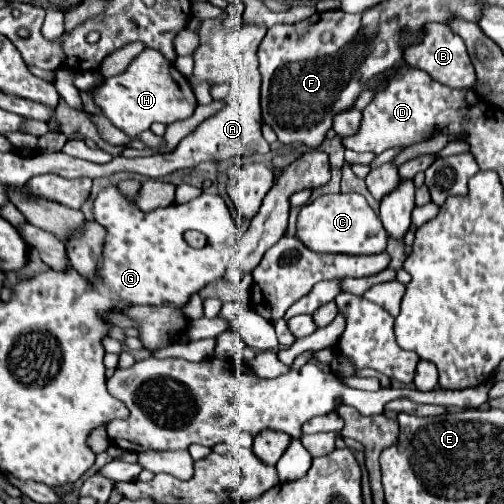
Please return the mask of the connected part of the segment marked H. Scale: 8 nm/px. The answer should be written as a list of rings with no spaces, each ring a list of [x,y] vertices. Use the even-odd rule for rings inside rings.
[[[145,49],[125,71],[125,99],[123,85],[119,79],[109,79],[109,89],[93,89],[91,97],[95,105],[101,109],[103,117],[107,117],[117,129],[121,129],[129,137],[139,137],[151,123],[175,123],[177,119],[189,119],[197,107],[197,99],[189,81],[175,69],[171,61],[167,61],[161,53],[153,49]],[[111,97],[111,99],[107,99]]]

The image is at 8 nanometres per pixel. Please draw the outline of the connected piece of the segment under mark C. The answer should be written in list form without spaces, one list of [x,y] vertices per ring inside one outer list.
[[[329,193],[301,207],[297,217],[297,235],[313,253],[341,253],[341,255],[377,255],[387,247],[388,234],[381,219],[359,193]]]

